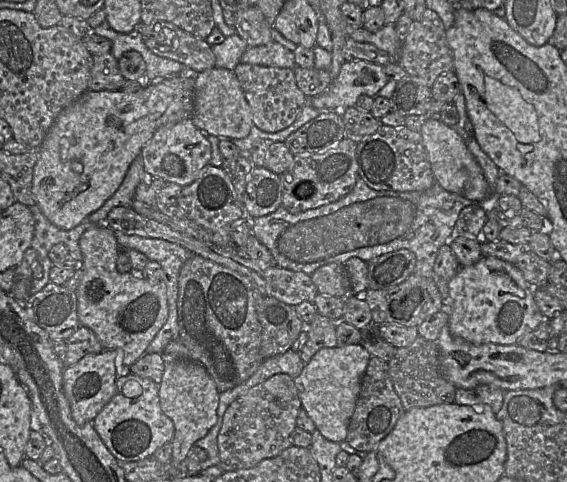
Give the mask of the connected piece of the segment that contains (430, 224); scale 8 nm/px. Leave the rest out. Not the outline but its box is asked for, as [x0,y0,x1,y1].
[249,177,475,278]

